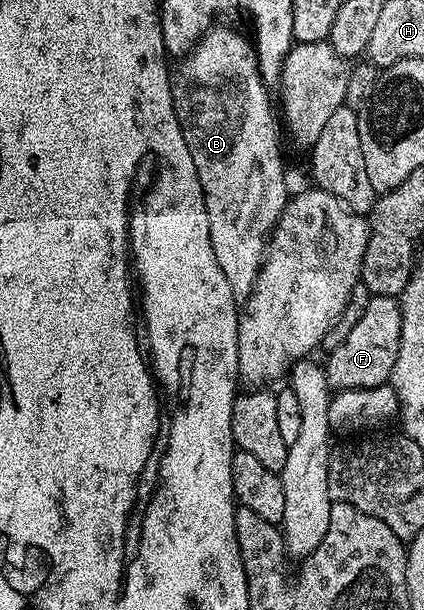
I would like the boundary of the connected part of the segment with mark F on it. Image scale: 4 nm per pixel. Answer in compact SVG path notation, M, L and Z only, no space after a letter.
M371 296L360 322L352 326L348 338L340 346L329 349L324 369L331 389L371 388L389 381L396 366L402 341L402 305L393 296Z

